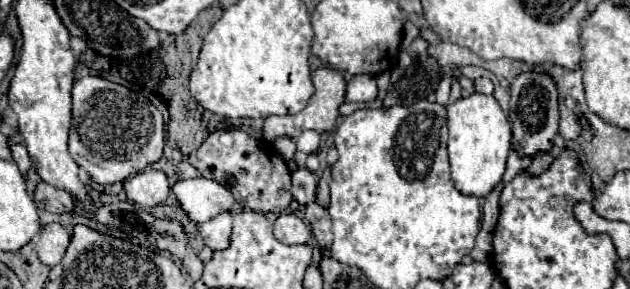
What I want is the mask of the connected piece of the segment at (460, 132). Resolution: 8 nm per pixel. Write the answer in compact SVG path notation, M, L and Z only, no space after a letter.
M472 93L470 97L460 97L458 101L446 107L448 117L448 155L450 155L450 169L452 181L456 189L464 195L486 197L502 179L508 151L512 149L512 131L510 123L496 103L492 95Z

